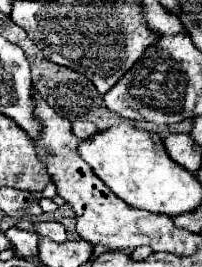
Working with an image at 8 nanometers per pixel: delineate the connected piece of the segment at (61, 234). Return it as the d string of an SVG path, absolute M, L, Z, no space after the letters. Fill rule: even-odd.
M38 222L38 224L34 224L34 232L38 232L44 238L50 238L54 242L68 240L68 232L60 222Z

